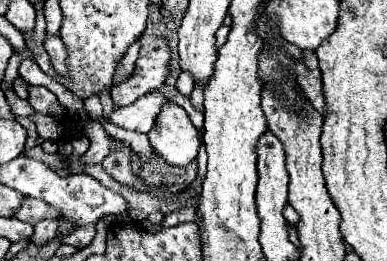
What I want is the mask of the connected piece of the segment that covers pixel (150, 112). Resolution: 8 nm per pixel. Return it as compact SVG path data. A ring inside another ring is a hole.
M149 92L143 98L137 98L131 106L115 108L109 116L109 122L113 122L119 128L125 128L125 130L149 132L165 102L169 102L169 100L163 94Z

